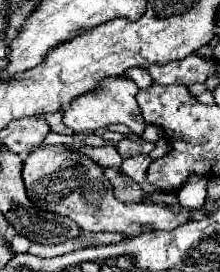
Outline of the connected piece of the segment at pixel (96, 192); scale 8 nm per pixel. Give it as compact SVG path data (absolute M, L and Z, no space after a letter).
M40 146L32 150L24 162L22 178L26 196L42 210L62 214L78 224L84 232L120 232L126 236L138 236L146 230L172 230L184 224L188 218L182 212L172 212L158 204L144 202L120 202L114 196L112 182L104 178L102 166L86 156L70 152L66 146Z

